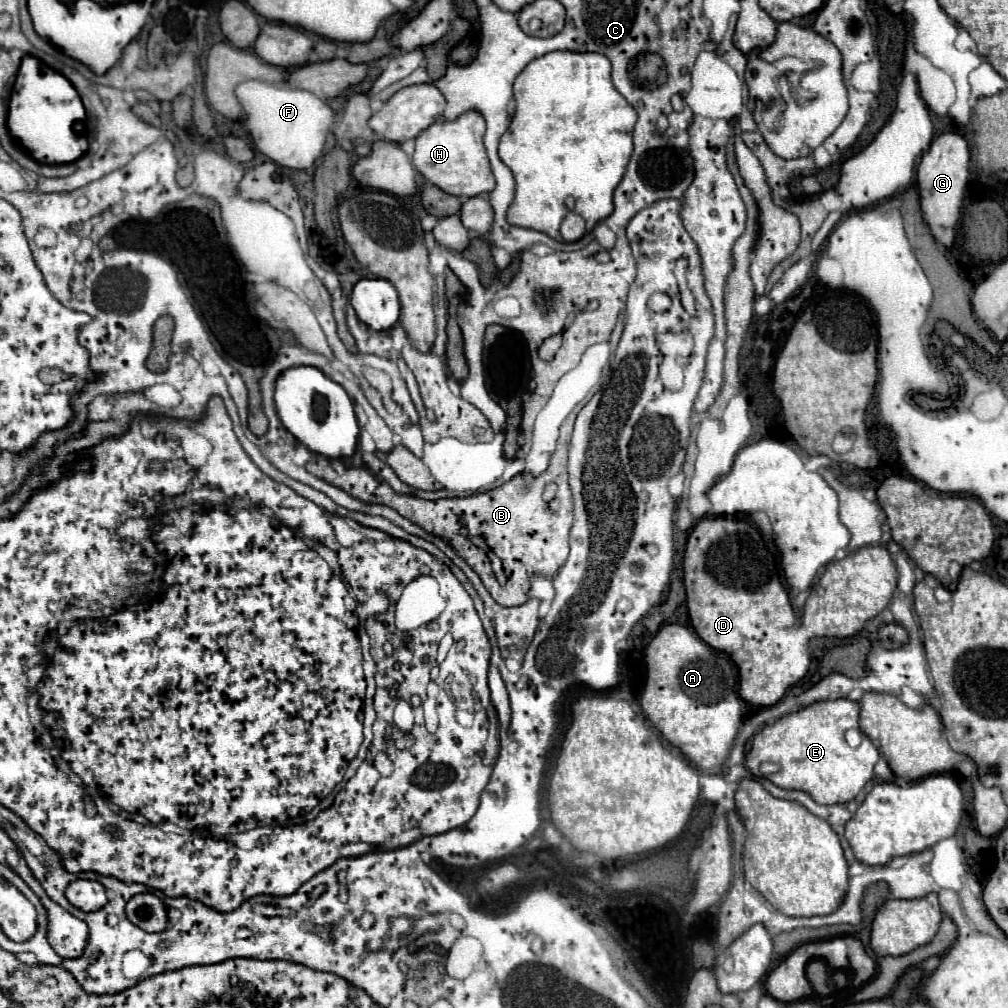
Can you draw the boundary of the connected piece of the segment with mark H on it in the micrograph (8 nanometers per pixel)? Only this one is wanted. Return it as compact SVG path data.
M467 110L451 122L435 122L417 136L413 166L443 192L453 196L479 196L495 188L495 178L489 168L487 152L483 146L485 120L479 112Z

